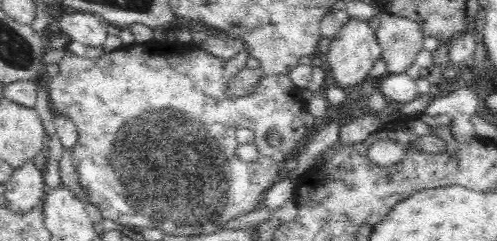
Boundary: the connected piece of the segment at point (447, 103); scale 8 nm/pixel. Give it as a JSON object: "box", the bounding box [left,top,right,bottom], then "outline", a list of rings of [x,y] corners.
{"box":[425,86,480,142],"outline":[[[476,86],[462,87],[449,93],[448,96],[436,99],[425,108],[425,113],[431,116],[447,114],[451,118],[448,126],[456,140],[460,142],[474,142],[480,136],[472,126],[470,118],[480,106]]]}

